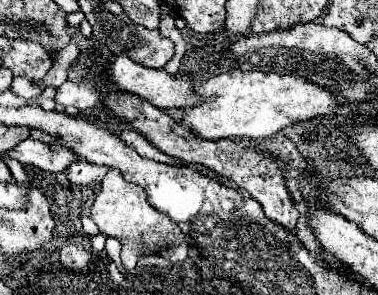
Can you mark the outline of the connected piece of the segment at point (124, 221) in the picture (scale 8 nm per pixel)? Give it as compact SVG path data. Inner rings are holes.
M108 169L102 179L102 191L94 201L92 215L94 223L100 227L104 235L120 240L122 244L121 261L124 268L130 271L136 267L140 257L160 255L170 263L182 263L188 257L188 243L182 237L178 225L170 221L170 217L158 213L146 199L146 191L130 181L118 169Z

